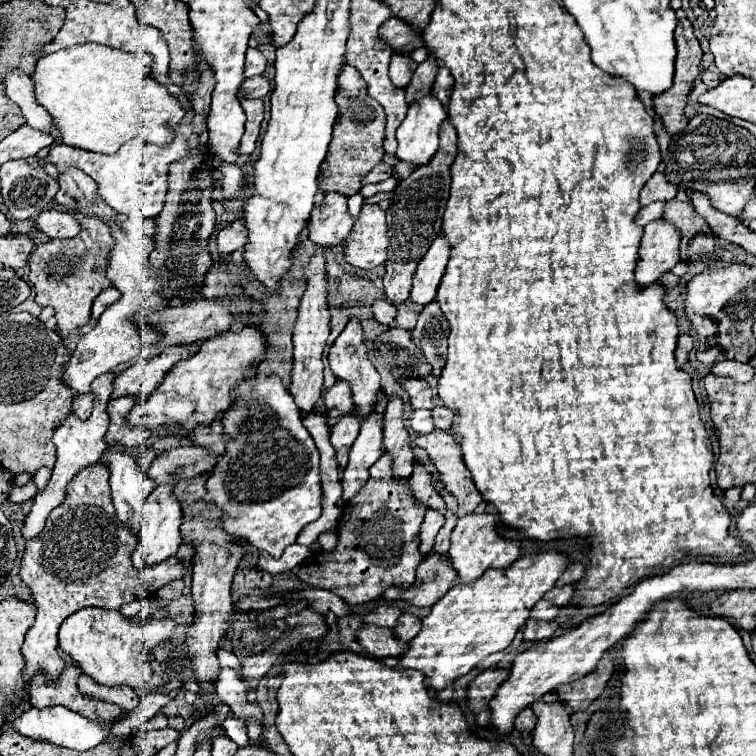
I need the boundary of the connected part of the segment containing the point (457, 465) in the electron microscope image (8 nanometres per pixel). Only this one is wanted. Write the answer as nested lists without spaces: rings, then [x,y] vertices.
[[[433,430],[431,434],[417,436],[415,446],[427,450],[431,462],[441,474],[441,484],[449,494],[453,494],[465,514],[473,514],[473,510],[481,502],[481,494],[477,492],[471,472],[463,464],[461,450],[453,434],[443,430]]]

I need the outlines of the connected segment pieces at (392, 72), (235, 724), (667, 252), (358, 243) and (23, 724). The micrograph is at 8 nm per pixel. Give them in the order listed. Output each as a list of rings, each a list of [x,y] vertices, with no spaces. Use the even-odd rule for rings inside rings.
[[[393,54],[391,58],[391,66],[389,66],[389,78],[397,88],[407,88],[407,84],[411,82],[411,76],[415,72],[417,64],[403,54]]]
[[[227,718],[223,722],[223,728],[225,728],[225,734],[239,746],[247,746],[249,744],[249,736],[247,736],[247,724],[243,720],[235,720],[235,718]]]
[[[653,220],[643,230],[635,282],[649,286],[679,262],[679,232],[671,224],[663,224],[663,220]]]
[[[365,204],[343,248],[345,262],[361,270],[373,270],[387,258],[385,212],[377,204]]]
[[[49,706],[49,708],[43,708],[43,710],[29,708],[23,716],[19,716],[19,720],[15,720],[13,728],[19,734],[29,736],[33,740],[49,742],[49,744],[55,744],[55,746],[71,748],[71,750],[91,750],[97,744],[101,744],[107,738],[107,734],[111,732],[109,724],[95,724],[95,722],[79,716],[77,712],[69,710],[67,706]]]

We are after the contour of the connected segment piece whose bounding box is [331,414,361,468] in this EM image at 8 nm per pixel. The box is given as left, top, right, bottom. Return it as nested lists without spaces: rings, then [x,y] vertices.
[[[353,414],[341,416],[339,422],[331,428],[331,444],[337,452],[337,462],[341,468],[347,468],[347,456],[349,456],[349,448],[355,442],[357,434],[359,434],[359,418]]]

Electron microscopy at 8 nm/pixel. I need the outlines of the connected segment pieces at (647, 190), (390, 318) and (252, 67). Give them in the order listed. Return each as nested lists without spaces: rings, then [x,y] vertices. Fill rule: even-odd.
[[[655,172],[649,182],[643,186],[641,190],[641,206],[649,206],[653,202],[667,202],[671,198],[675,198],[679,192],[679,188],[675,188],[675,184],[669,184],[667,178],[663,178],[659,172]]]
[[[377,300],[377,304],[371,304],[371,310],[373,310],[373,316],[377,322],[381,324],[387,324],[387,326],[393,326],[395,324],[395,314],[397,314],[397,308],[387,302],[387,300]]]
[[[248,48],[245,54],[244,77],[252,77],[253,74],[265,72],[265,56],[258,49]]]

